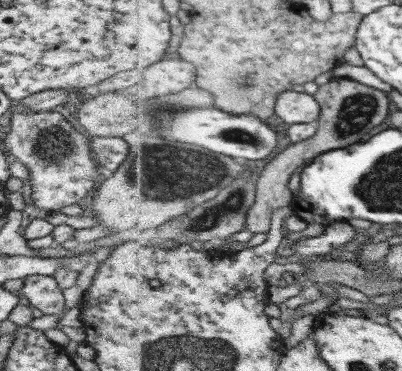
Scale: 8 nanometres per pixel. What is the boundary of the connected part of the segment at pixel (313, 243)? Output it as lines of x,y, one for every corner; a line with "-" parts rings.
335,222
320,236
299,240
291,246
301,255
329,255
333,251
344,249
347,243
355,241
355,237
357,237
357,229
351,223

